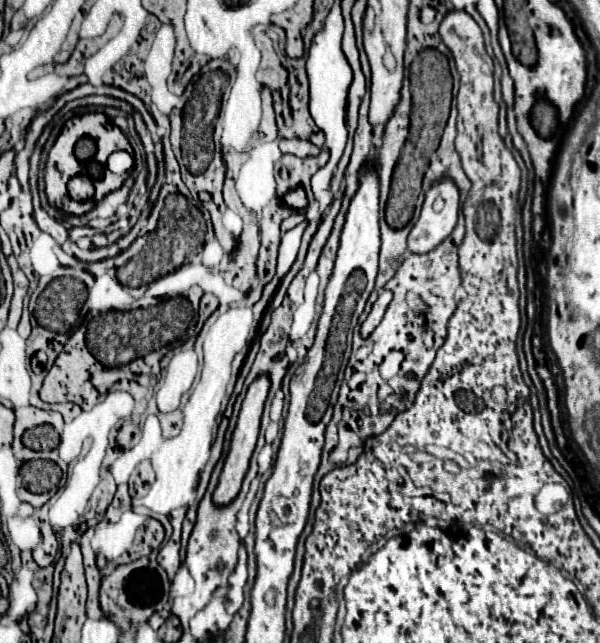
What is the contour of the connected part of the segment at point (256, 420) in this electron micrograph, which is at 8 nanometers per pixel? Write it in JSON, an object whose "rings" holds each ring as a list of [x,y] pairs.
{"rings":[[[259,376],[257,380],[253,380],[253,384],[249,386],[247,390],[247,396],[243,400],[243,406],[241,406],[241,412],[239,412],[239,420],[237,420],[237,428],[233,432],[233,438],[231,438],[231,450],[229,450],[229,456],[225,460],[225,466],[223,466],[223,472],[221,472],[221,478],[219,478],[219,486],[213,494],[213,502],[219,504],[219,506],[225,506],[229,504],[239,488],[241,488],[241,482],[243,482],[243,476],[249,468],[249,460],[251,460],[251,454],[255,450],[255,442],[257,442],[257,434],[259,434],[259,424],[261,424],[261,414],[263,414],[263,404],[267,400],[267,394],[269,394],[269,376]]]}

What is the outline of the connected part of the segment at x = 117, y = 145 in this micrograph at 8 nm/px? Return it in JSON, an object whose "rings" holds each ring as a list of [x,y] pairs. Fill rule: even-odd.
{"rings":[[[85,114],[71,118],[65,128],[61,130],[55,146],[71,146],[73,140],[77,142],[81,136],[91,136],[97,142],[97,162],[105,168],[107,158],[115,150],[133,152],[125,134],[105,116],[105,114]]]}

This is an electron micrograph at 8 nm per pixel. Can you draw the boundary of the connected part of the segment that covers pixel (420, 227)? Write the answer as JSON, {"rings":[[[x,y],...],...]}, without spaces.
{"rings":[[[451,180],[437,182],[421,208],[417,224],[409,232],[407,248],[413,254],[425,254],[437,248],[455,228],[459,210],[459,192]]]}

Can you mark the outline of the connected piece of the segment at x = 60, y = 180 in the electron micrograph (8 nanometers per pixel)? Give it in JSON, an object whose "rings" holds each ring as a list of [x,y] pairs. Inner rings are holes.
{"rings":[[[49,148],[47,162],[45,162],[45,192],[51,206],[65,214],[81,216],[93,208],[93,202],[75,202],[67,194],[67,182],[73,176],[85,174],[85,164],[81,164],[73,148]]]}

